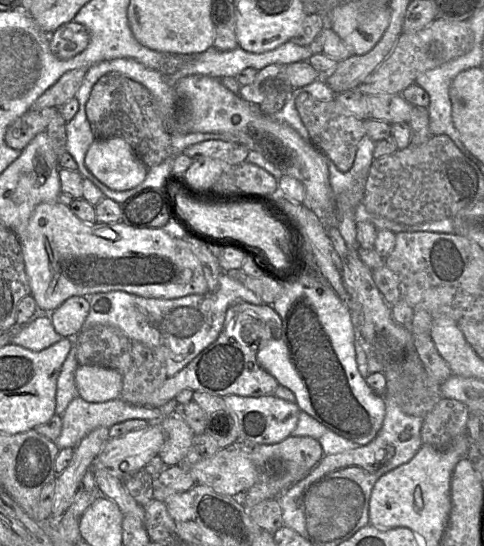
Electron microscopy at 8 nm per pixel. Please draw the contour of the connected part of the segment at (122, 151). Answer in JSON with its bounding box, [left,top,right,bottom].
[85,137,149,191]

